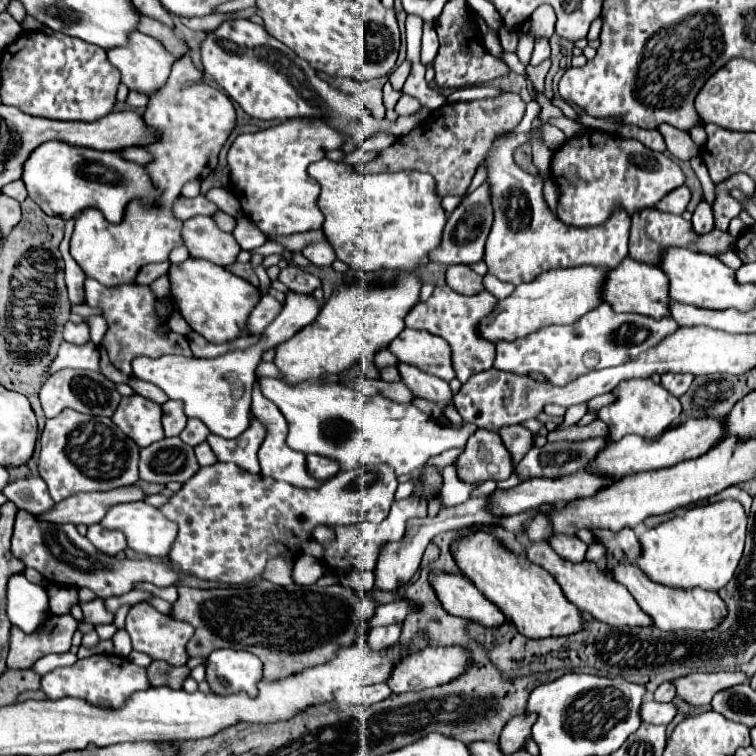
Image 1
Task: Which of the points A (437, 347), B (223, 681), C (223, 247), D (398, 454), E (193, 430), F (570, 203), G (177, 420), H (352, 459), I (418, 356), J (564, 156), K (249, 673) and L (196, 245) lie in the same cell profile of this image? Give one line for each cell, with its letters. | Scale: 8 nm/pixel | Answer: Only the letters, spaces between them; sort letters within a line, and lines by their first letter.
A I
B K
C L
D H
E
F J
G

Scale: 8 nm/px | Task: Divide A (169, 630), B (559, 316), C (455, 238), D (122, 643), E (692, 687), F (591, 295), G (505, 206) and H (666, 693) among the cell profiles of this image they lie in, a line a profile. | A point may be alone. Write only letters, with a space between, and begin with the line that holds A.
A
B F
C
D
E
G
H

